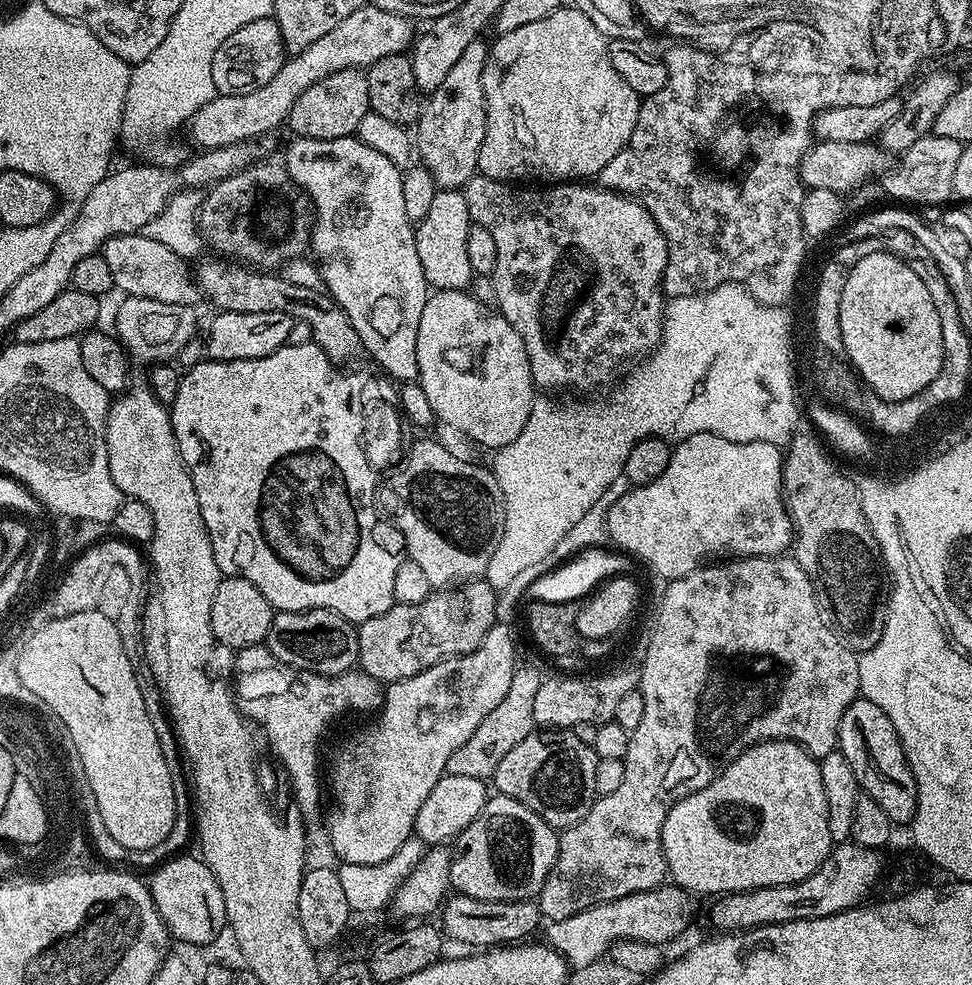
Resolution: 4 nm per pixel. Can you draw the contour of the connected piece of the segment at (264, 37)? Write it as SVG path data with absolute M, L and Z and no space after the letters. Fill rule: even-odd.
M272 16L258 18L258 22L246 22L246 26L242 26L242 30L234 30L234 34L230 34L230 38L226 38L222 46L218 46L218 54L214 54L212 69L216 91L221 96L250 94L266 86L266 82L270 82L274 74L278 74L285 59L286 49L282 30L278 30Z

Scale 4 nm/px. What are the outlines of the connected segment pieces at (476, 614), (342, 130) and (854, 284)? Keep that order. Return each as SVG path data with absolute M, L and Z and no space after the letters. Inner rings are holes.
M483 578L447 590L433 591L421 604L393 603L390 610L359 621L356 630L360 655L358 664L375 680L405 680L440 660L472 652L497 620L496 590Z
M347 68L322 78L322 82L314 82L310 90L302 90L298 102L294 102L290 110L286 128L289 128L293 132L291 135L296 138L342 138L353 135L363 116L369 111L367 75L361 69Z
M895 252L868 256L852 280L842 286L842 342L847 363L870 391L884 401L918 394L934 382L942 369L942 322L926 285L914 274L911 263Z

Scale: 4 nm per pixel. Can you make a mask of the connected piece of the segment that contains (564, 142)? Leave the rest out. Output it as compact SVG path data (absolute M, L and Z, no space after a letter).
M561 6L549 17L527 23L526 26L519 26L518 30L497 35L495 39L496 44L494 40L489 47L486 70L482 74L486 134L480 147L479 175L509 182L580 182L585 178L599 177L606 162L610 162L610 158L614 158L614 154L618 154L618 150L626 146L630 134L634 134L634 122L638 122L642 98L634 90L630 90L628 83L618 75L618 70L614 70L608 53L608 40L598 30L598 26L594 26L594 22L590 22L590 18L586 18L586 14L582 14L576 7Z

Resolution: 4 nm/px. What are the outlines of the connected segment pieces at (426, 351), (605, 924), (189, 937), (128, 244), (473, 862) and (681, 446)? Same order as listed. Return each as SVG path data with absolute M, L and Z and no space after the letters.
M436 290L429 295L426 310L422 310L422 319L418 321L418 381L430 400L430 406L434 406L441 425L449 424L454 431L469 436L474 443L495 450L514 442L514 438L522 434L526 418L530 418L534 399L530 358L518 330L514 330L514 326L510 326L495 307L487 308L470 293L468 290Z
M665 882L659 888L626 894L626 898L590 906L570 918L553 920L547 925L546 940L573 969L578 969L601 959L617 940L668 946L671 940L678 939L691 926L696 916L696 903L698 900L693 893Z
M184 854L164 860L155 869L157 872L153 874L152 880L147 881L148 892L152 895L152 901L162 918L162 922L175 939L177 936L184 944L212 944L223 932L225 935L228 928L226 902L222 902L222 890L212 871L204 864L203 859L197 858L195 855L193 855L194 857L182 855Z
M146 234L110 238L104 244L102 254L110 266L110 275L114 278L116 288L122 290L124 296L137 296L150 298L154 302L189 306L201 303L202 293L196 284L189 261L183 256L174 254L170 246L162 246L162 242L154 242L154 238Z
M489 795L482 814L454 841L450 878L459 895L490 902L530 900L539 897L556 861L560 838L534 810L509 796Z
M690 434L690 438L679 441L672 449L670 466L666 466L666 471L659 478L654 478L654 482L649 484L638 484L632 486L628 493L622 494L614 502L607 515L606 536L609 541L613 540L617 549L623 550L629 557L641 560L644 564L649 564L658 575L661 581L677 580L686 574L690 574L694 569L707 565L715 561L724 551L732 558L743 558L746 556L779 556L789 551L794 540L794 529L792 520L788 517L788 508L784 505L784 483L782 474L784 473L784 457L781 449L770 442L730 442L730 438L718 438L718 434Z

